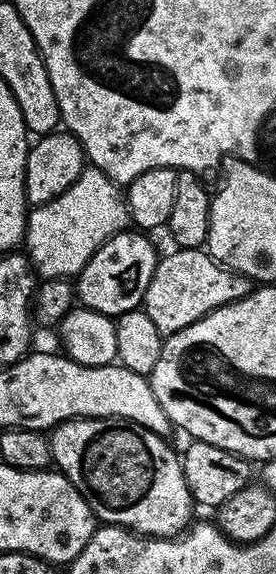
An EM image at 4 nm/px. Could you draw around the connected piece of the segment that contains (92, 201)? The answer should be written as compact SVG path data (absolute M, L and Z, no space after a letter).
M86 166L79 179L51 203L34 206L27 215L25 251L34 272L44 280L72 278L81 272L102 242L130 224L120 188L93 166Z

